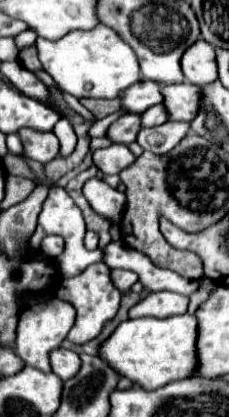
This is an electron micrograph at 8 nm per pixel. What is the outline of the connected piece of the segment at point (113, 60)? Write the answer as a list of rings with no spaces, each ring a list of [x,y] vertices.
[[[97,24],[93,30],[71,30],[55,42],[37,38],[35,46],[43,70],[63,92],[75,98],[77,94],[121,94],[127,86],[141,80],[135,52],[103,24]]]

